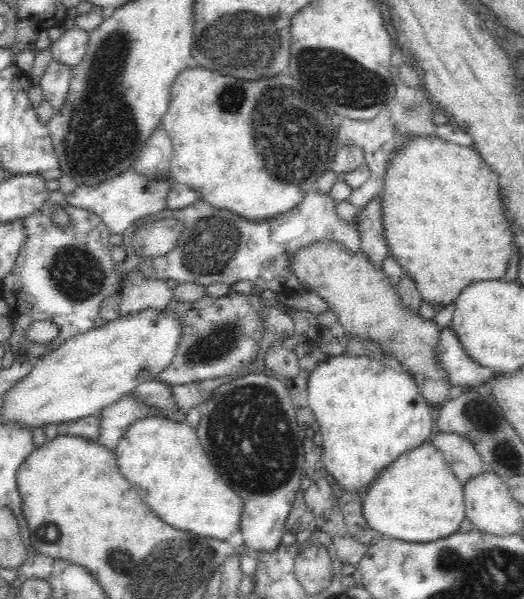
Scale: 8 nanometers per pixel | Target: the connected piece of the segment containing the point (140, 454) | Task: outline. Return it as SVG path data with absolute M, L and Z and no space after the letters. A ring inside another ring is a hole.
M156 415L145 417L145 419L139 419L127 427L127 431L125 431L121 439L119 439L114 454L116 455L119 470L125 477L125 480L127 480L133 489L139 493L141 500L143 500L143 502L154 511L155 516L159 517L159 519L167 523L169 526L176 528L177 530L193 533L197 536L219 539L221 541L228 540L236 532L240 531L241 509L243 506L241 497L235 493L235 491L233 491L225 481L221 481L221 477L213 471L213 467L211 467L211 463L209 463L209 459L207 459L207 453L203 451L201 443L197 441L196 429L191 428L186 421L175 422L171 420L171 417L165 419L163 417L157 417Z

